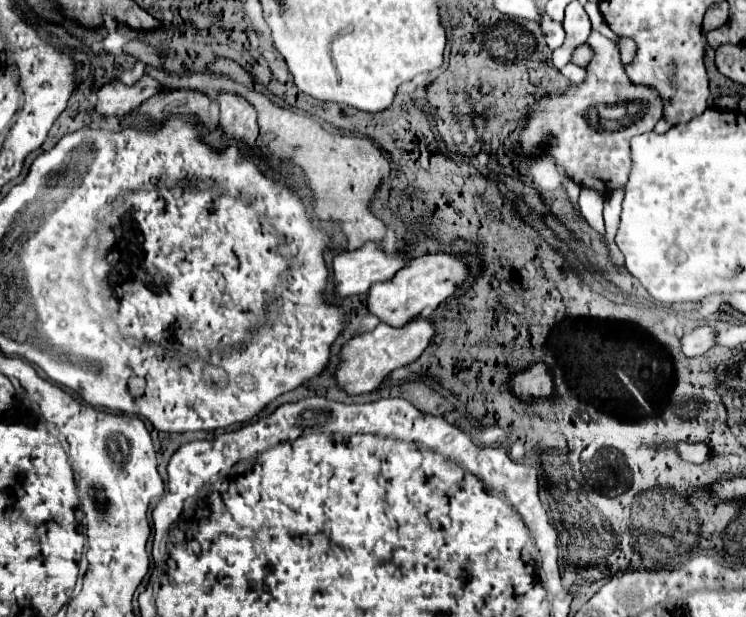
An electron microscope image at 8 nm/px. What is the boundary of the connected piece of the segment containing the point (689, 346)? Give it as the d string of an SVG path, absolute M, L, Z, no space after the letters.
M710 325L700 327L692 335L682 337L682 351L688 357L706 355L714 345L716 345L716 329Z

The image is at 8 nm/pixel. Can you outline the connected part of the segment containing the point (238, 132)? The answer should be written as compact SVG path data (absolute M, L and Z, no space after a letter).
M220 91L218 93L220 105L220 125L226 137L244 141L246 145L254 147L258 137L258 123L256 123L256 109L236 93Z

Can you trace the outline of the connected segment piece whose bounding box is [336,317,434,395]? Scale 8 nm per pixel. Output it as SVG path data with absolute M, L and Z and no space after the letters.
M416 317L398 329L386 323L380 323L374 331L362 333L350 339L342 347L340 365L336 369L336 381L350 395L372 393L388 379L388 375L394 369L416 361L422 355L422 351L428 347L428 343L432 341L432 337L434 337L434 325L426 317Z

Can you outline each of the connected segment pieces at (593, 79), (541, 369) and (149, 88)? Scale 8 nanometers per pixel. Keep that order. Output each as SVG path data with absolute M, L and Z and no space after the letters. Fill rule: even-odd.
M592 31L588 45L594 49L594 61L586 67L588 77L578 85L576 91L556 91L550 93L534 103L534 111L528 117L528 123L534 125L556 125L552 131L552 141L544 145L544 151L552 153L552 157L564 167L566 175L570 175L580 187L592 187L600 193L610 193L610 189L624 187L628 183L632 157L630 157L630 139L640 133L648 133L654 129L654 125L664 117L664 101L662 97L642 85L634 85L620 61L618 45L610 39L606 39L602 33ZM592 105L632 105L636 113L624 119L624 129L610 133L610 131L598 131L588 121L588 109Z
M532 363L524 373L518 373L510 383L512 391L522 401L532 401L536 397L554 397L550 369L542 363Z
M142 75L134 85L126 85L120 79L112 79L98 89L96 111L102 115L124 115L146 99L162 91L162 83L150 75Z

